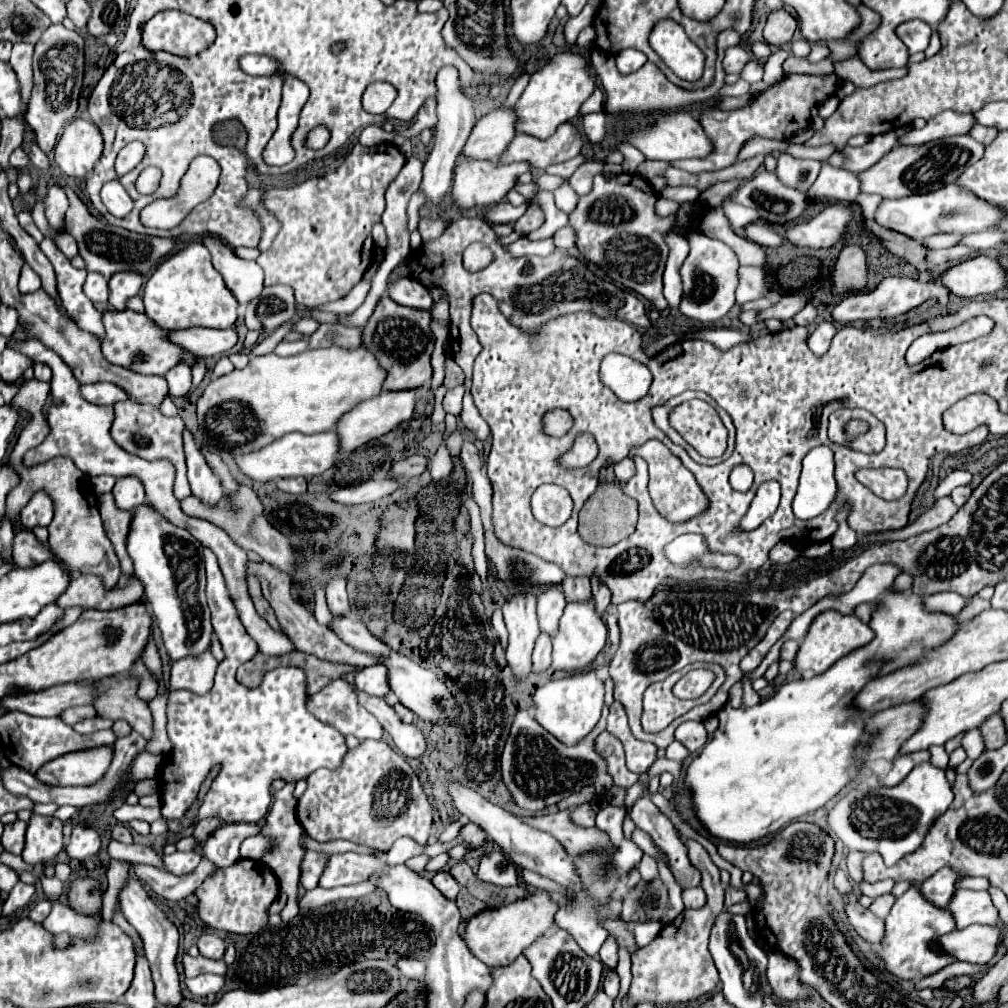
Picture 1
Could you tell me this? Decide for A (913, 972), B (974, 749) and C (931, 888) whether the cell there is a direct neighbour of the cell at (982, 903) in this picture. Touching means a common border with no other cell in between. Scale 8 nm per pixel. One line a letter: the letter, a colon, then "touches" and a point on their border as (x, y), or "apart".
A: touches (951, 917)
B: apart
C: touches (949, 898)

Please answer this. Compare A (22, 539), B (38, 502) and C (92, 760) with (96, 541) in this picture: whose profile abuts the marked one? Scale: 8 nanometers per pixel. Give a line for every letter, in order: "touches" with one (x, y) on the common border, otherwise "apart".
A: touches (54, 553)
B: touches (47, 497)
C: apart

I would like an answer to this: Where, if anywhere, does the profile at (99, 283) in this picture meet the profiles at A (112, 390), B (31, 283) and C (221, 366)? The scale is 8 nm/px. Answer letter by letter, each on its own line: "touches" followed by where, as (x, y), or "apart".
A: apart
B: apart
C: apart

